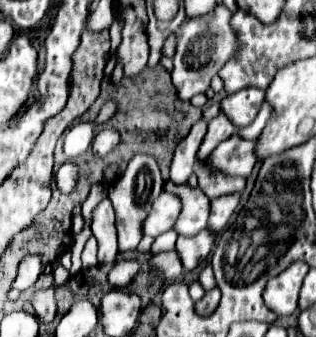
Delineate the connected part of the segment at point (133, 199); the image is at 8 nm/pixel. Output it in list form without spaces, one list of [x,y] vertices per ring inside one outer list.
[[[135,154],[129,160],[123,176],[109,188],[109,198],[113,202],[115,216],[117,216],[115,226],[117,226],[117,244],[119,244],[121,252],[137,248],[139,240],[143,238],[143,232],[141,232],[143,218],[149,214],[153,200],[161,194],[161,188],[163,188],[163,178],[161,178],[159,164],[149,154]]]

